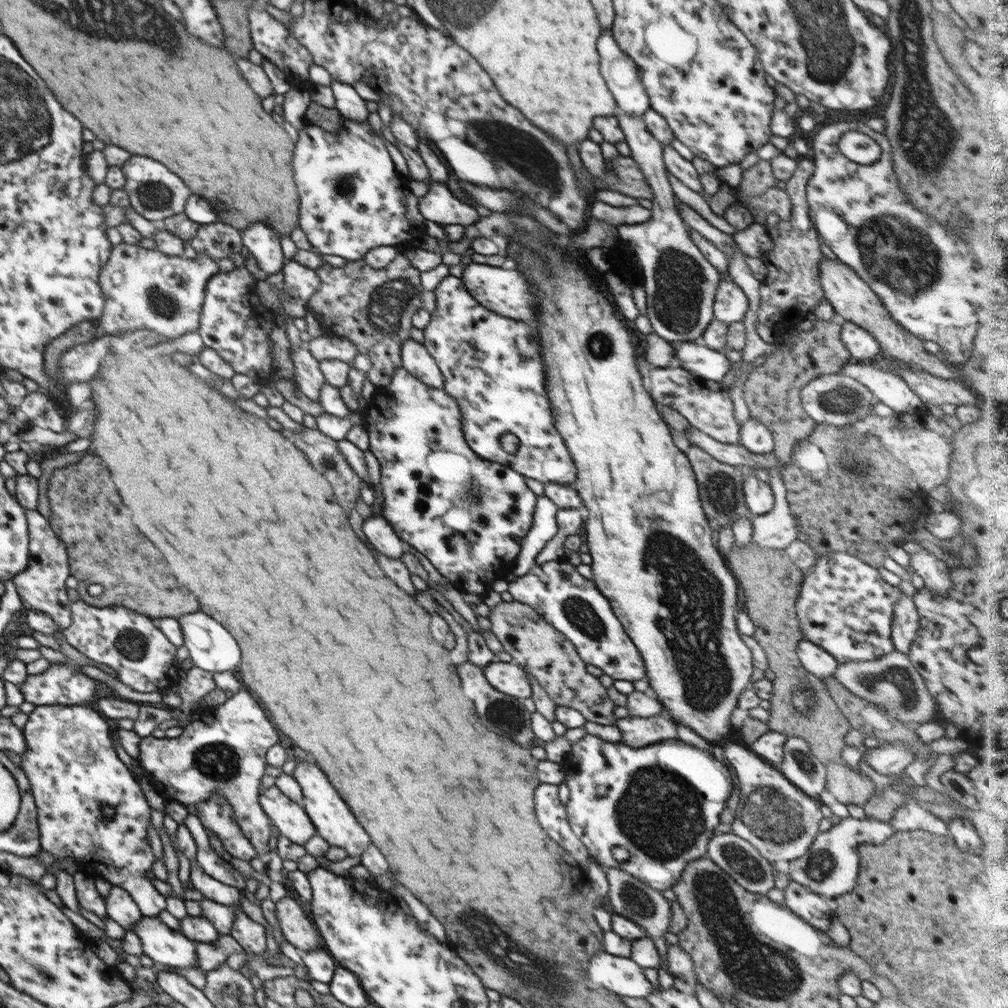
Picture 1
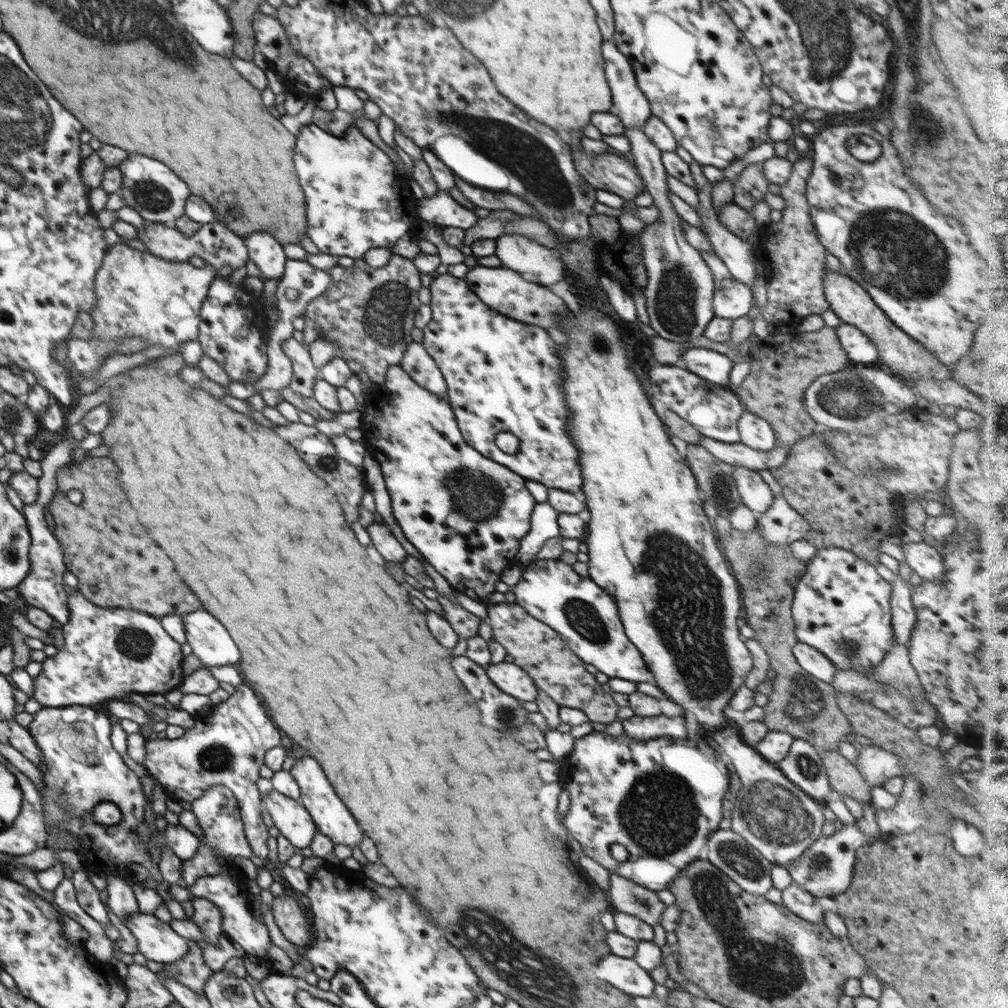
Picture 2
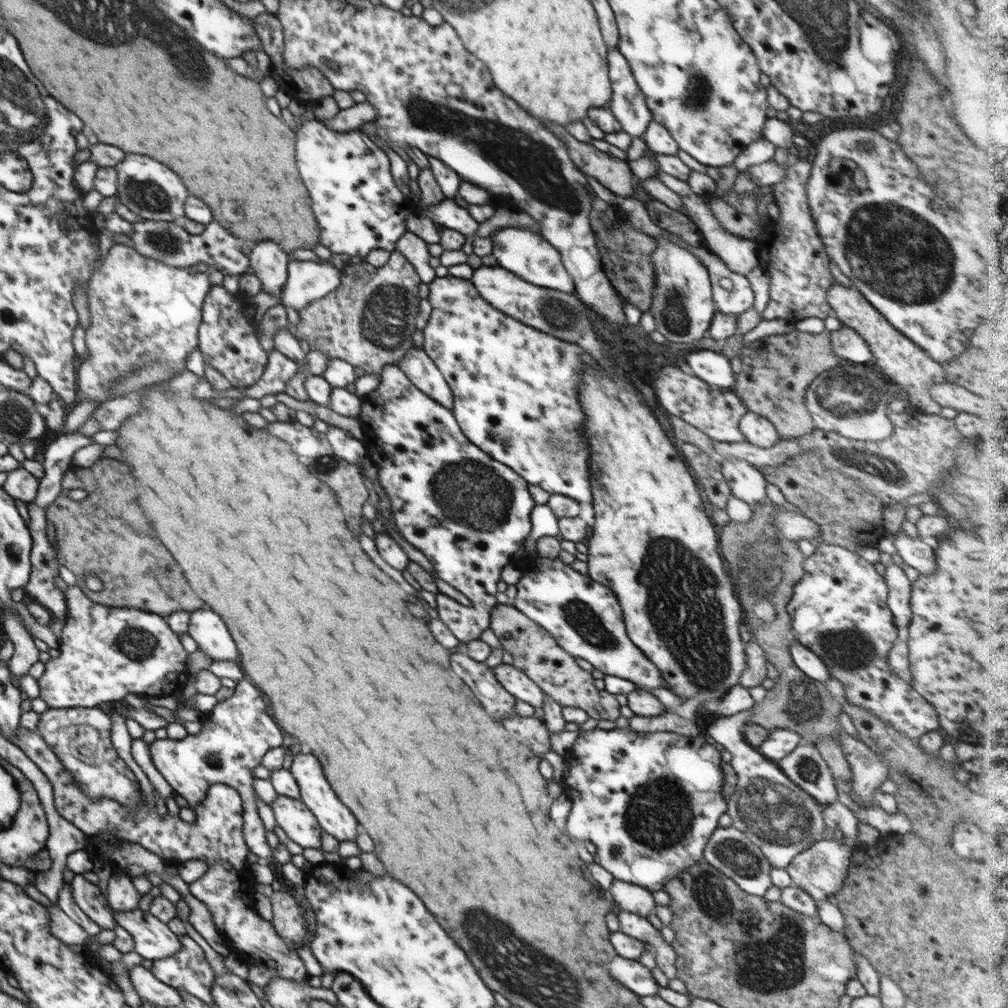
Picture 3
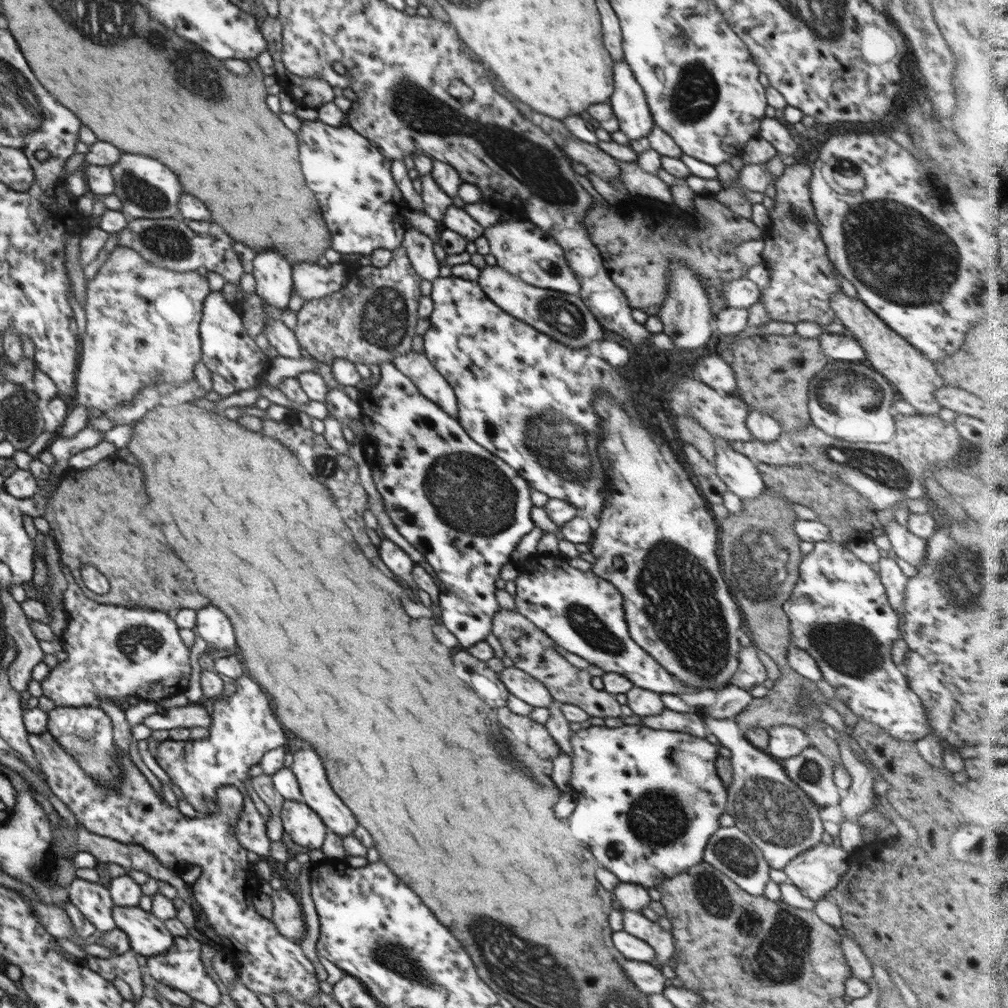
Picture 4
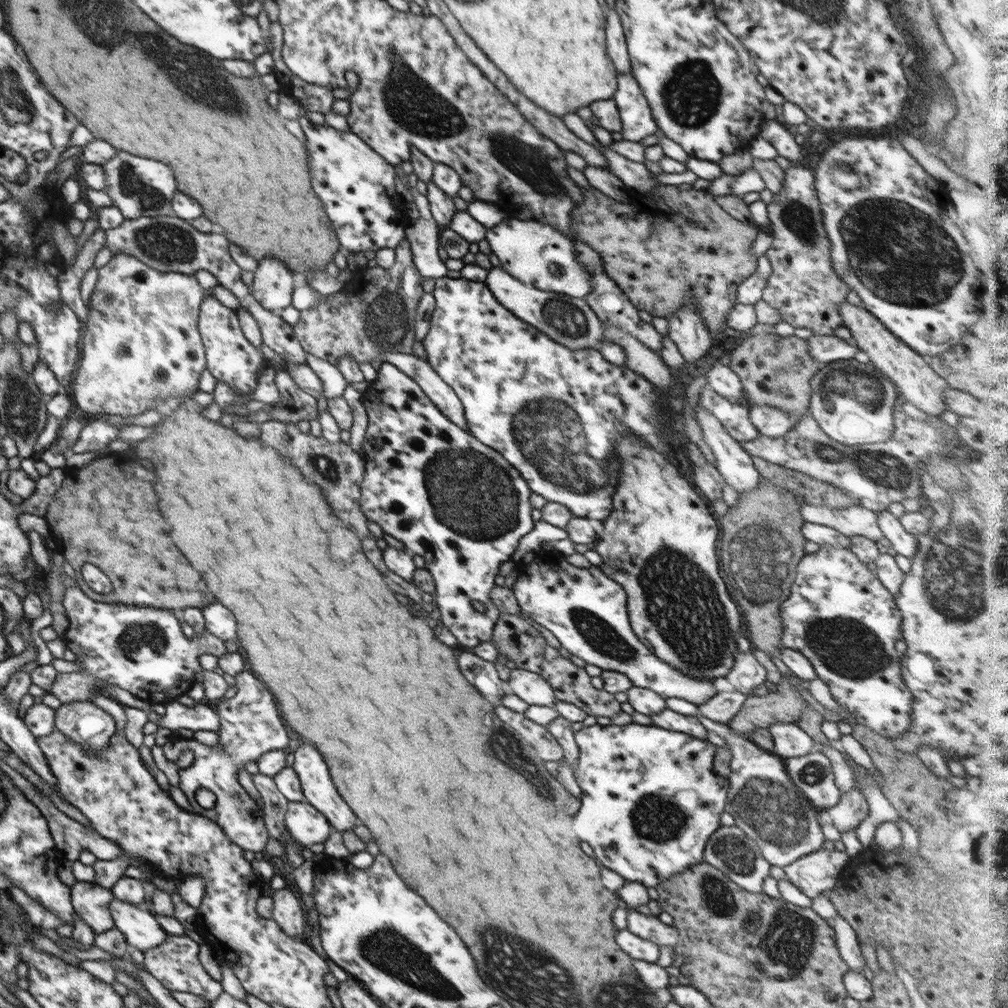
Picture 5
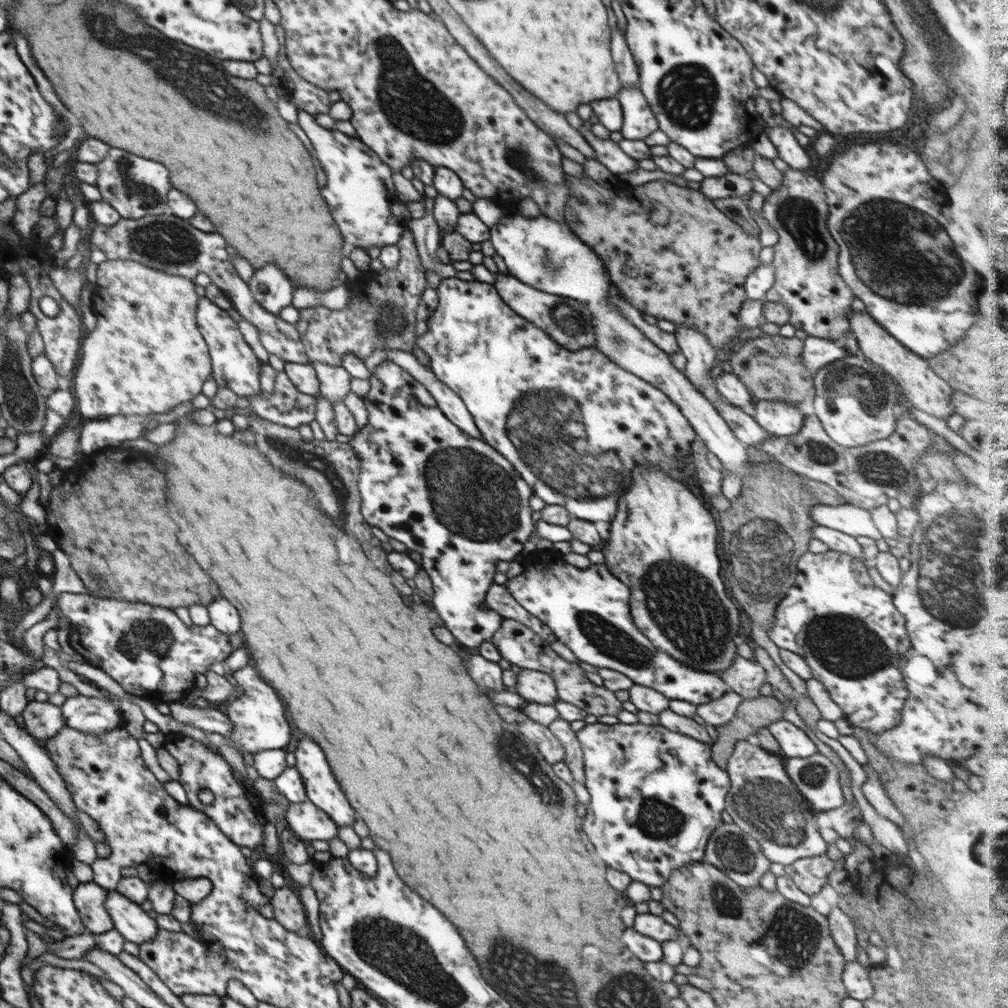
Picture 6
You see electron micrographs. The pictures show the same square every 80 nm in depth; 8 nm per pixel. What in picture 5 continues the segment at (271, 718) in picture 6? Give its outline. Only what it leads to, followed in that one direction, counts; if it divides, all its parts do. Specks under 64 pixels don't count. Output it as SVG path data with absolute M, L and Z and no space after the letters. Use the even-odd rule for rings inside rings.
M248 668L239 672L236 676L235 686L238 692L231 699L223 698L216 703L214 708L219 714L221 727L218 733L221 749L205 746L198 740L181 739L169 740L163 746L166 760L176 762L182 751L190 750L194 754L194 761L188 768L178 768L180 776L180 790L187 796L193 812L200 816L210 818L226 833L227 838L236 843L243 850L251 850L258 856L263 856L269 832L263 820L263 810L252 800L246 790L238 781L240 769L244 769L246 763L256 761L264 752L272 750L288 751L288 732L282 724L282 718L278 714L274 696L270 690L256 680L256 676L250 674ZM205 788L216 796L214 808L206 810L201 808L194 797L198 789Z

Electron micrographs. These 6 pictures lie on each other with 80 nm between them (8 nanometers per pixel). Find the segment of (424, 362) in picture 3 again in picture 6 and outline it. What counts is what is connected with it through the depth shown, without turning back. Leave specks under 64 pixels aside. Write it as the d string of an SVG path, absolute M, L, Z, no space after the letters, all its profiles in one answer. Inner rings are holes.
M392 350L387 352L388 361L395 362L406 372L409 372L418 382L421 382L432 394L436 400L440 411L448 417L460 430L463 430L472 438L481 438L481 432L478 430L474 417L468 412L464 402L455 394L449 386L446 386L431 369L424 367L412 352L401 350Z

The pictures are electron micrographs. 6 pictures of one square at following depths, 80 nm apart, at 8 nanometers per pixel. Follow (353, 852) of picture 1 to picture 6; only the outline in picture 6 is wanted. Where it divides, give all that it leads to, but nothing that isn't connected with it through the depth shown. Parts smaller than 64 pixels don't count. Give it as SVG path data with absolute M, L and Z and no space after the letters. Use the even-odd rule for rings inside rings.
M306 738L298 744L296 755L296 770L302 778L304 790L309 801L320 810L324 810L338 828L350 826L354 822L354 808L348 804L340 784L330 772L324 752L320 746Z

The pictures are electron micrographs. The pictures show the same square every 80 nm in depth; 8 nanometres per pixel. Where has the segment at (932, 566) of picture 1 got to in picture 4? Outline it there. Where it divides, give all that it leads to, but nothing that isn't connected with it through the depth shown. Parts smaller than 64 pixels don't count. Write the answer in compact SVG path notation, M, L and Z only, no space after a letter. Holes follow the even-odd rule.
M892 520L884 527L885 534L889 538L891 550L896 556L917 567L923 563L928 553L927 539L912 534L898 521Z

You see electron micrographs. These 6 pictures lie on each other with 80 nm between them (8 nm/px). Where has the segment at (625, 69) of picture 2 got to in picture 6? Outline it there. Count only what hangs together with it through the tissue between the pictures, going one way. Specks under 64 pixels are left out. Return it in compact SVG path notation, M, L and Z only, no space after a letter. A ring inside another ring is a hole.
M622 86L620 101L623 125L619 130L626 140L643 140L659 129L658 121L643 92L633 86Z

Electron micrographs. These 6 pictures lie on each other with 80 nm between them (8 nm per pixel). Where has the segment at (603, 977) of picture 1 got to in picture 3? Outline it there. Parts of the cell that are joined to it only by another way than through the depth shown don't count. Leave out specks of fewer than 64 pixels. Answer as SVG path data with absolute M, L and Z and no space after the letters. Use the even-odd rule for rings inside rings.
M618 955L608 963L608 968L618 982L639 997L658 995L660 986L656 983L651 969L640 961L628 960Z

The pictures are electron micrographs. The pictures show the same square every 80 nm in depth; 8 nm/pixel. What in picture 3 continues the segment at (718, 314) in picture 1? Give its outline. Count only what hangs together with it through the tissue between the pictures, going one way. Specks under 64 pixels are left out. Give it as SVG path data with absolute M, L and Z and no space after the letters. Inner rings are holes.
M716 256L708 258L708 272L712 284L716 312L720 312L720 314L740 315L753 307L755 295L750 282L745 276L731 272L722 260L716 262Z

